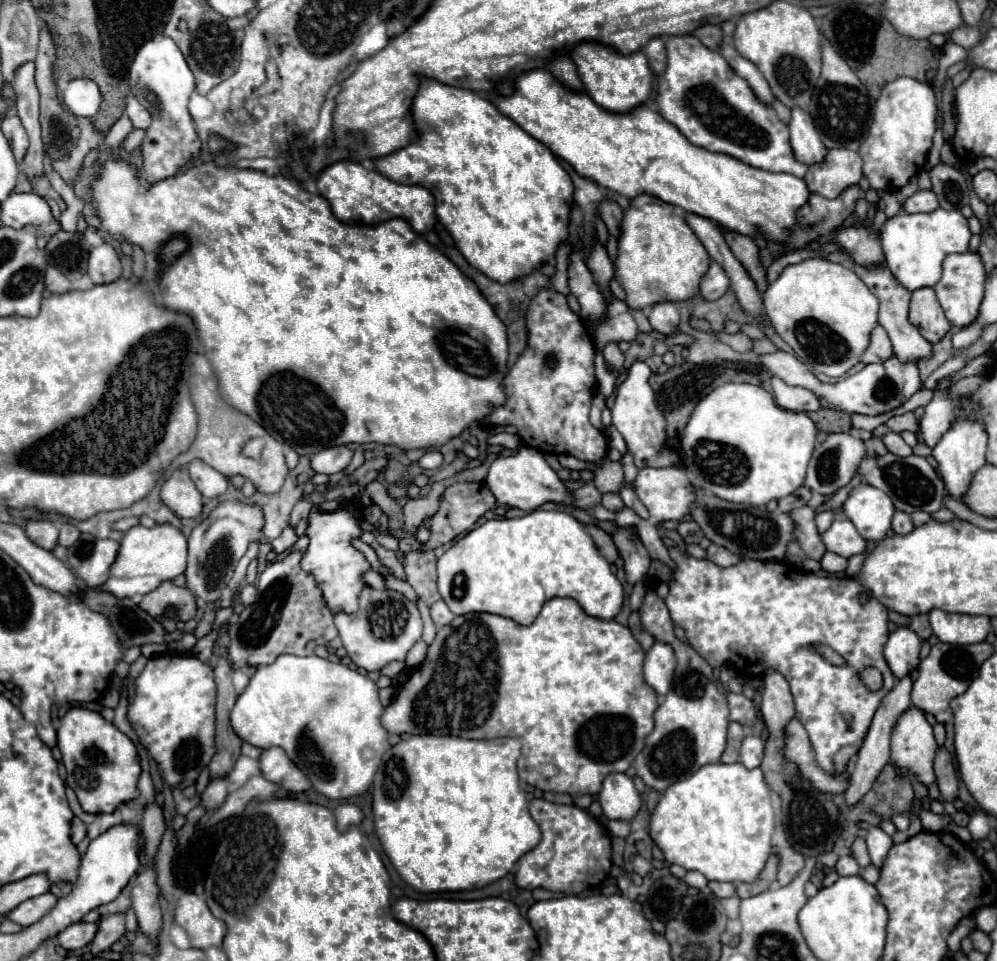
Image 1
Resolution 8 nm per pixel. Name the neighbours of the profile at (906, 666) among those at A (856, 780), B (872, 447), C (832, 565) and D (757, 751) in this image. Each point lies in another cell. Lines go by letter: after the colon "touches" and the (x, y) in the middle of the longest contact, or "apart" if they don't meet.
A: touches (905, 675)
B: apart
C: apart
D: apart

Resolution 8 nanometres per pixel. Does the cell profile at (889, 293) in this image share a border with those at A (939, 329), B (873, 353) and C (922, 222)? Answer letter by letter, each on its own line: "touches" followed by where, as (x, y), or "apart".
A: touches (914, 324)
B: touches (887, 336)
C: touches (895, 277)

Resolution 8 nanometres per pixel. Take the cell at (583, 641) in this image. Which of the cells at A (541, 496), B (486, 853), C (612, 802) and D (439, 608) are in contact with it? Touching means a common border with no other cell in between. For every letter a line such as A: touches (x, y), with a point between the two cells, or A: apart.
A: apart
B: touches (478, 739)
C: touches (605, 777)
D: touches (447, 623)

